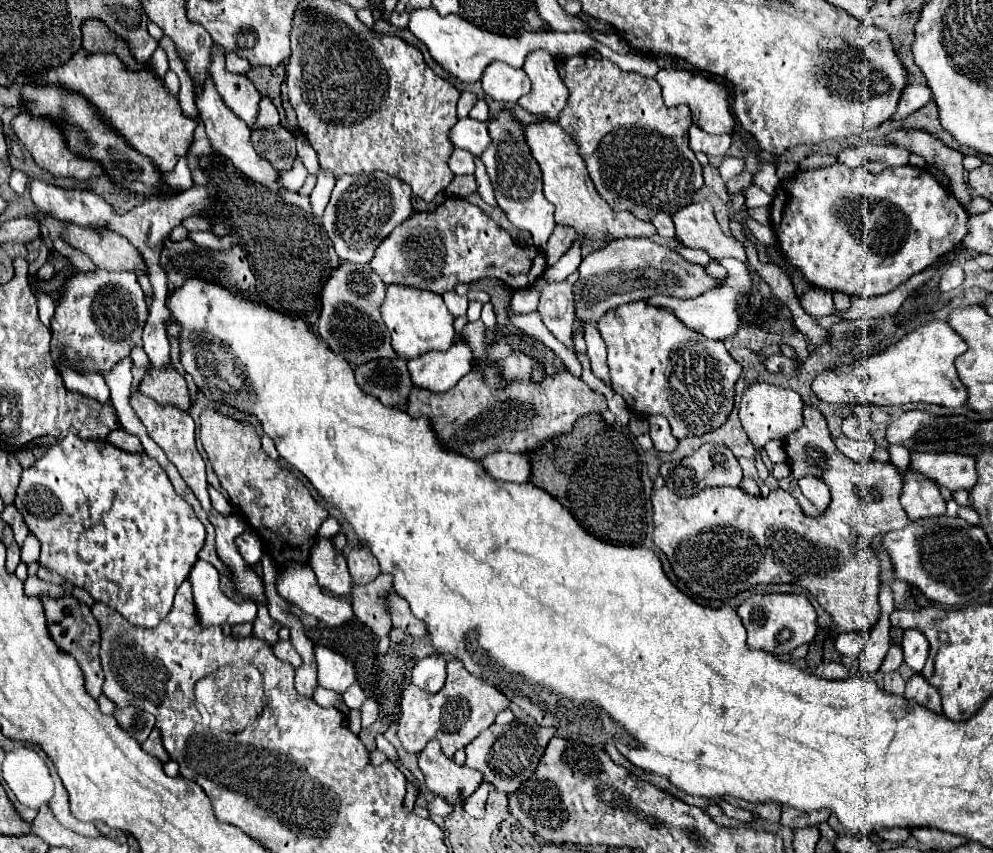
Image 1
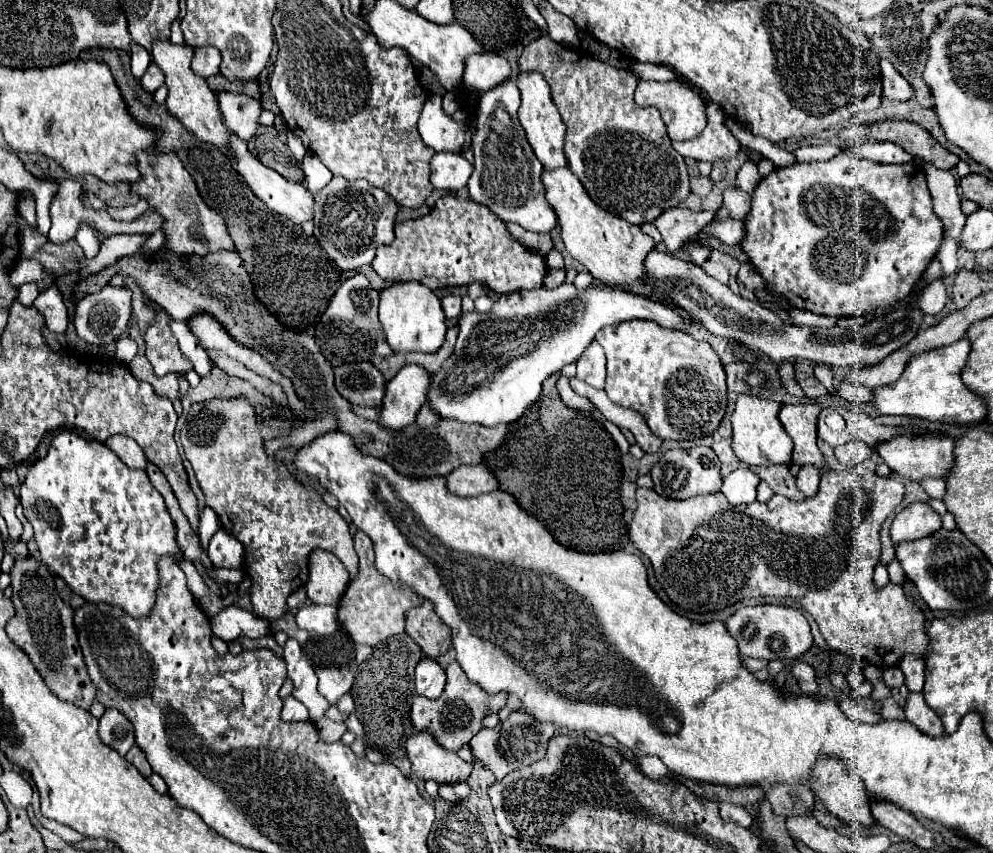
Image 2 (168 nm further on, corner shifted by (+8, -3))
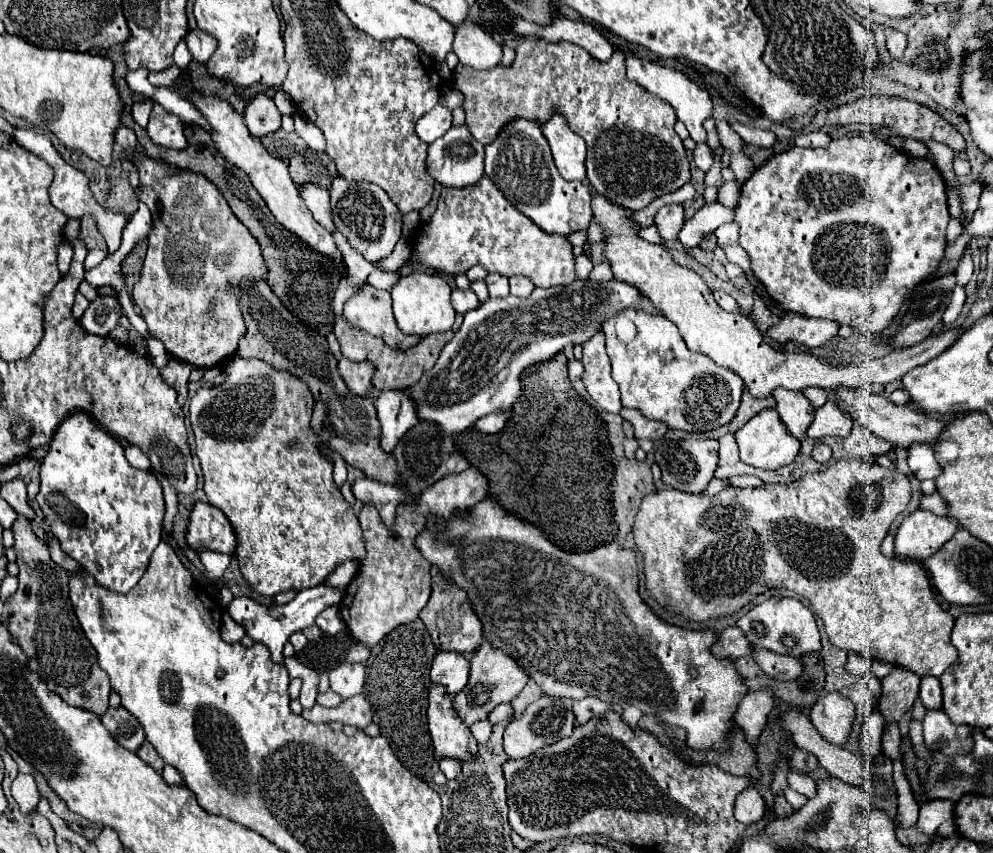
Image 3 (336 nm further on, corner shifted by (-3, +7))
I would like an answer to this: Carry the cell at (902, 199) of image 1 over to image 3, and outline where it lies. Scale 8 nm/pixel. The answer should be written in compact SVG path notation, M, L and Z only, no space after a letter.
M868 133L832 139L830 145L820 149L802 149L792 147L786 153L780 153L772 157L768 163L764 163L760 169L754 171L754 175L746 181L746 185L740 191L740 199L736 205L736 223L740 225L740 247L750 255L752 271L754 275L766 285L768 293L786 309L794 313L802 313L808 317L824 317L824 319L836 319L842 325L852 325L854 331L860 331L864 335L880 333L884 327L890 325L890 321L898 315L904 299L908 293L924 281L928 275L936 273L940 267L940 261L944 257L946 249L946 225L950 221L948 205L946 205L946 185L940 177L940 171L930 159L920 159L906 155L892 145L884 143L878 137L872 137Z

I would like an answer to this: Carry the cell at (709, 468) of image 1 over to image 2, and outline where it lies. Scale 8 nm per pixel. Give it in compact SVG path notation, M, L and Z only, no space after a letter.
M691 447L691 449L671 449L661 455L661 459L651 469L651 479L655 483L653 491L669 499L689 499L695 495L711 495L721 489L721 463L711 447Z

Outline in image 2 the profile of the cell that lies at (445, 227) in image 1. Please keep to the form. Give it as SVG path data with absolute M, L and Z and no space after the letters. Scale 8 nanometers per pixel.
M457 195L441 197L435 207L421 219L405 221L395 227L395 241L391 245L377 249L377 259L373 261L373 269L385 281L419 281L429 289L441 287L455 287L455 285L469 285L473 281L483 283L487 289L495 291L497 295L515 293L523 289L535 289L543 285L547 275L545 257L531 251L529 247L521 245L505 227L505 223L491 213L489 207L475 203L473 199L461 199Z

